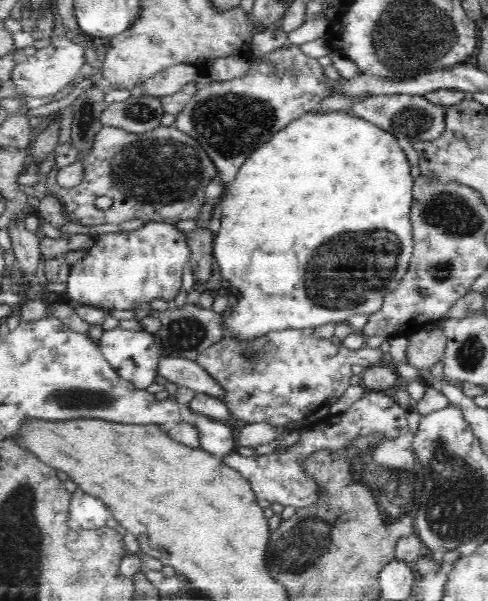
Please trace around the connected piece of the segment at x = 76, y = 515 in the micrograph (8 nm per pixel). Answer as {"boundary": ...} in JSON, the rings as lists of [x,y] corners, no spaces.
{"boundary":[[[78,488],[72,494],[70,502],[69,526],[73,530],[95,528],[106,525],[107,519],[111,516],[108,506],[97,497],[85,494]]]}

